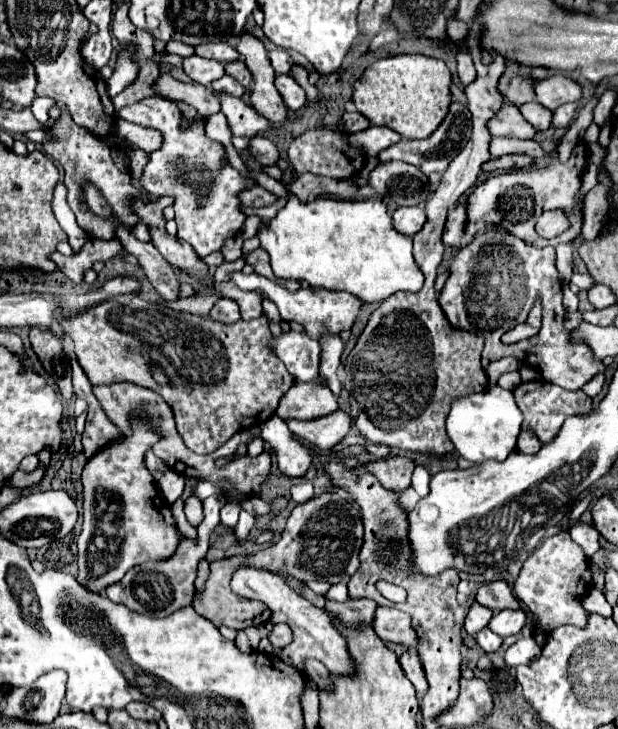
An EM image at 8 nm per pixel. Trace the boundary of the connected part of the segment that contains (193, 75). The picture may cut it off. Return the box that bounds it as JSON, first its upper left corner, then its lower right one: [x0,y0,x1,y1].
[183,56,225,86]

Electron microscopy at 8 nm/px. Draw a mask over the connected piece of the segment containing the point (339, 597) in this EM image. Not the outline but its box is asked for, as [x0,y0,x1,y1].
[325,582,349,602]

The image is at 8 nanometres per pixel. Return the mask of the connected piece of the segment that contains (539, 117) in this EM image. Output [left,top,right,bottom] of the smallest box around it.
[521,102,553,130]

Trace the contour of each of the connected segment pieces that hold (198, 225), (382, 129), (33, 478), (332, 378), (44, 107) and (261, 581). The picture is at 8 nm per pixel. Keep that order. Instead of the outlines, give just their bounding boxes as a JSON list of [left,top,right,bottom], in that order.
[[119,96,259,258],[347,126,401,158],[11,462,47,488],[319,338,344,396],[31,98,55,122],[231,568,359,676]]

